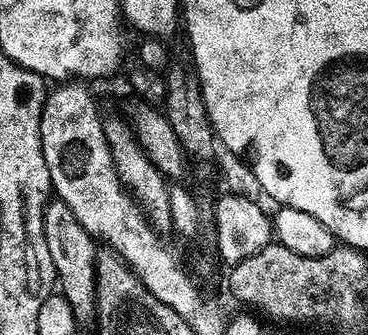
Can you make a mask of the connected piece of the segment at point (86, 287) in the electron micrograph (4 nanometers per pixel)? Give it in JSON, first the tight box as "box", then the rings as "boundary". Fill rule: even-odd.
{"box":[42,198,98,312],"boundary":[[[55,198],[55,203],[46,207],[46,216],[42,219],[42,231],[46,234],[45,254],[52,257],[54,269],[60,278],[60,285],[70,291],[71,300],[81,311],[97,312],[98,309],[98,248],[93,236],[89,236],[86,230],[76,221],[76,213],[64,203],[61,198]]]}

